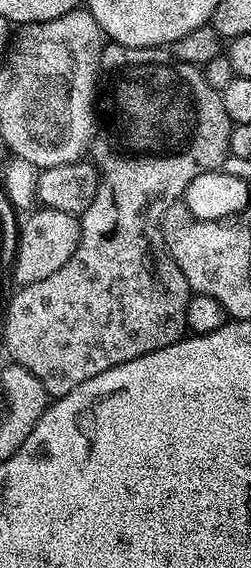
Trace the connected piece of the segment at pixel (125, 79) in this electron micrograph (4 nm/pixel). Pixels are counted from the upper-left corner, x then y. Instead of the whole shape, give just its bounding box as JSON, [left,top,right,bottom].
[57,42,232,386]

